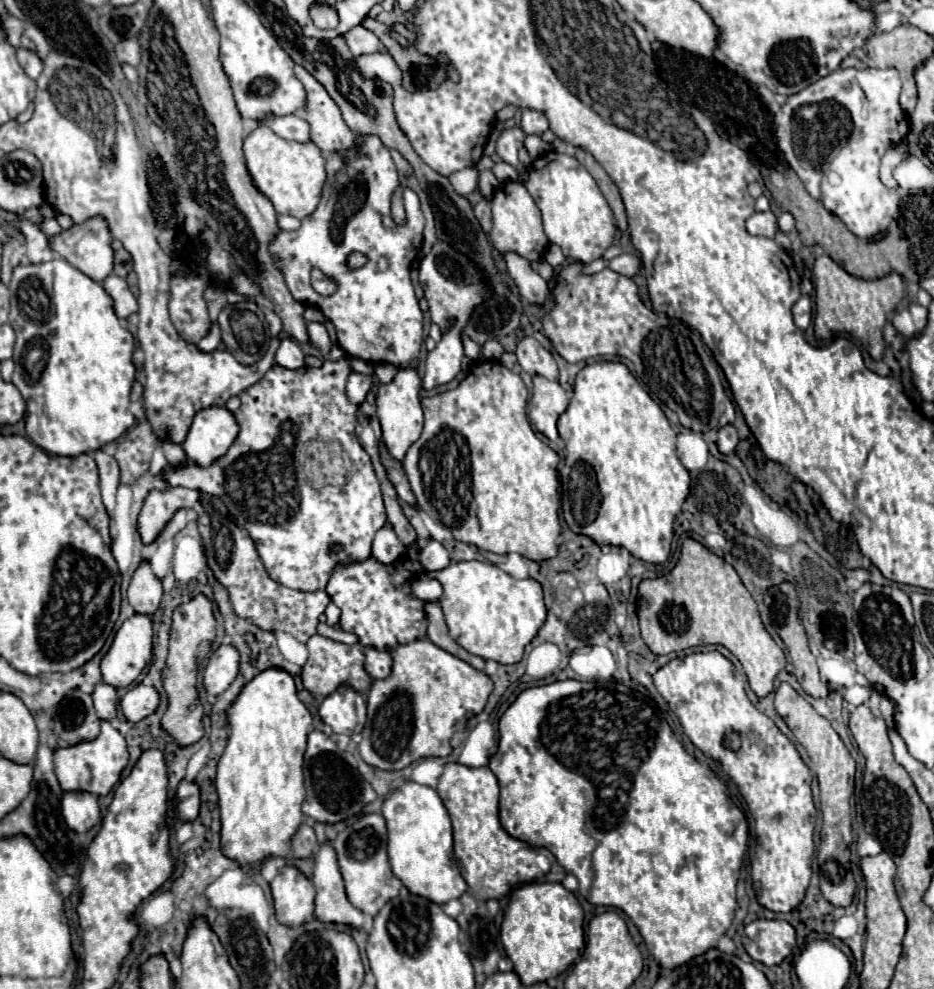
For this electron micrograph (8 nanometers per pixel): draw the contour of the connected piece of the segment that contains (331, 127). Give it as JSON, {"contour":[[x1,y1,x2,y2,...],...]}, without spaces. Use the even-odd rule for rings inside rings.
{"contour":[[295,66,295,76,305,86,307,98,305,98,305,120,311,128,311,140,323,150,323,152,337,152,347,150,355,144,357,136,345,126,341,118,341,110,337,110,337,104,333,98,329,98,327,90,301,66]]}

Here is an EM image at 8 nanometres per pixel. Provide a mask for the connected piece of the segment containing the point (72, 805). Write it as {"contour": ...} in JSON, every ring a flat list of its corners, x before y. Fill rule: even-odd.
{"contour":[[81,790,63,794,61,812,63,812,67,826,75,832,87,832,101,818,97,796,89,792,81,792]]}

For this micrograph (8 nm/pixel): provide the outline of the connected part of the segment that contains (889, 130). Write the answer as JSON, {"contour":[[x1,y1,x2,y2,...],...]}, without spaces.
{"contour":[[865,68,865,70,835,70,825,78,819,78,815,84,805,90,789,96,785,106,777,116,777,144,785,154,785,160,803,180,809,194,817,196,821,204,839,216,847,228,859,238,873,238,887,230,899,208,897,190,889,190,879,180,879,162,883,154,897,146,909,132,907,114,899,106,901,80,897,70,885,68]]}

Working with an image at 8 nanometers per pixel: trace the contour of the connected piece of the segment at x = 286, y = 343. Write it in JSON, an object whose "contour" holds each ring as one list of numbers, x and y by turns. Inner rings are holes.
{"contour":[[285,338,281,340,277,352,275,352,275,364,277,366,283,366,283,368,289,368,289,370,295,370,295,368,303,368,305,362,303,362,303,352,301,352,301,346,297,340,293,338]]}

